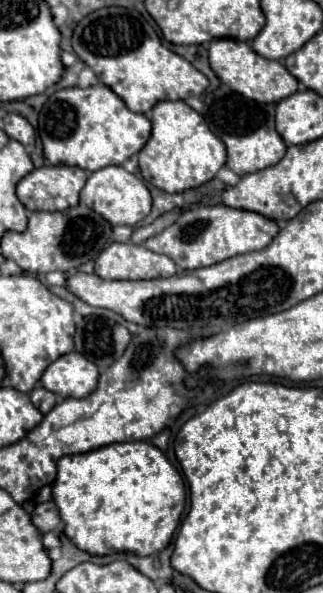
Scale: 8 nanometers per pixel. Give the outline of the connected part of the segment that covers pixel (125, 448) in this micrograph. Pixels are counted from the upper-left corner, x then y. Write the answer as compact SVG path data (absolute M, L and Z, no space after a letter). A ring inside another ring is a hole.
M146 441L114 443L90 453L66 455L56 465L58 473L52 483L52 501L56 501L60 519L64 523L64 535L86 553L112 555L128 551L134 555L154 555L162 551L180 523L180 515L186 503L186 487L180 473L164 457L164 453Z

